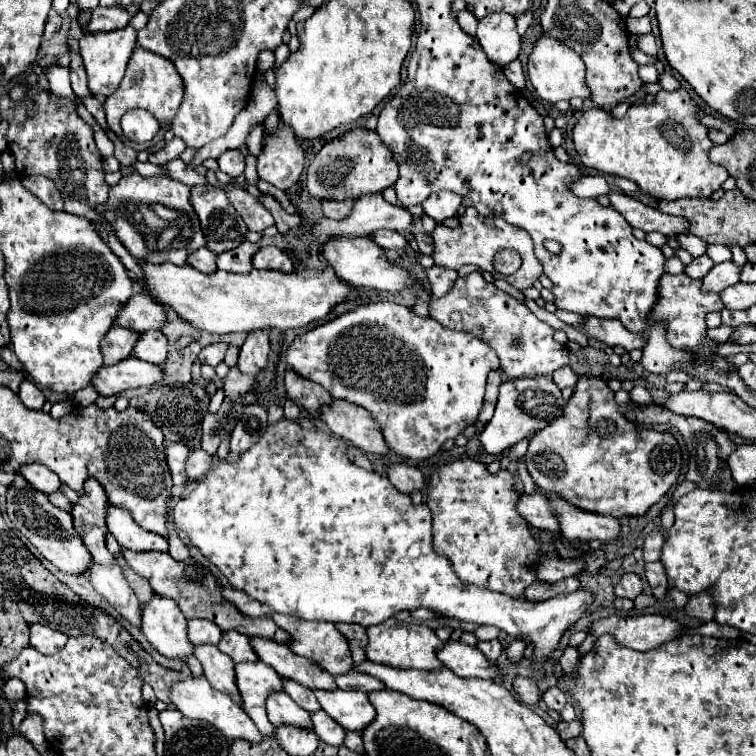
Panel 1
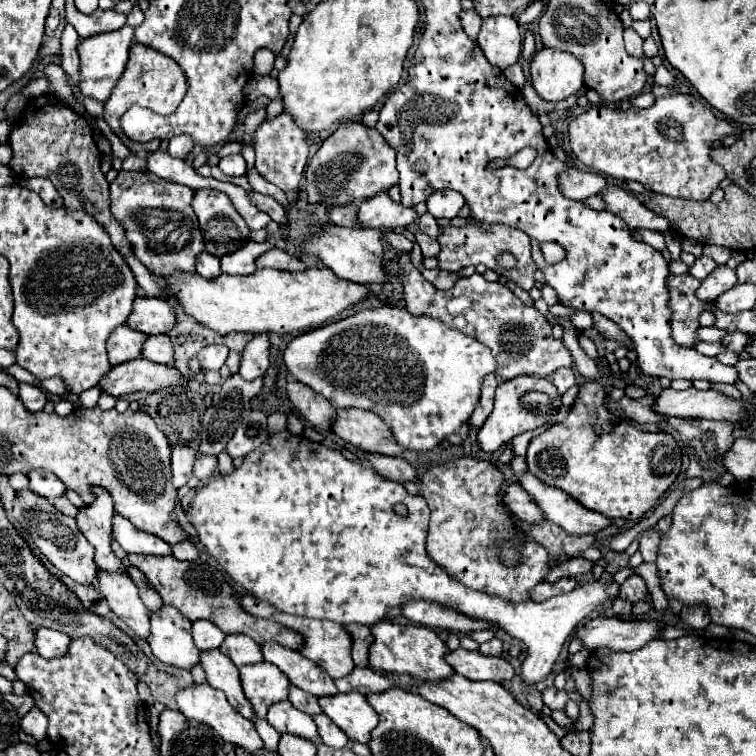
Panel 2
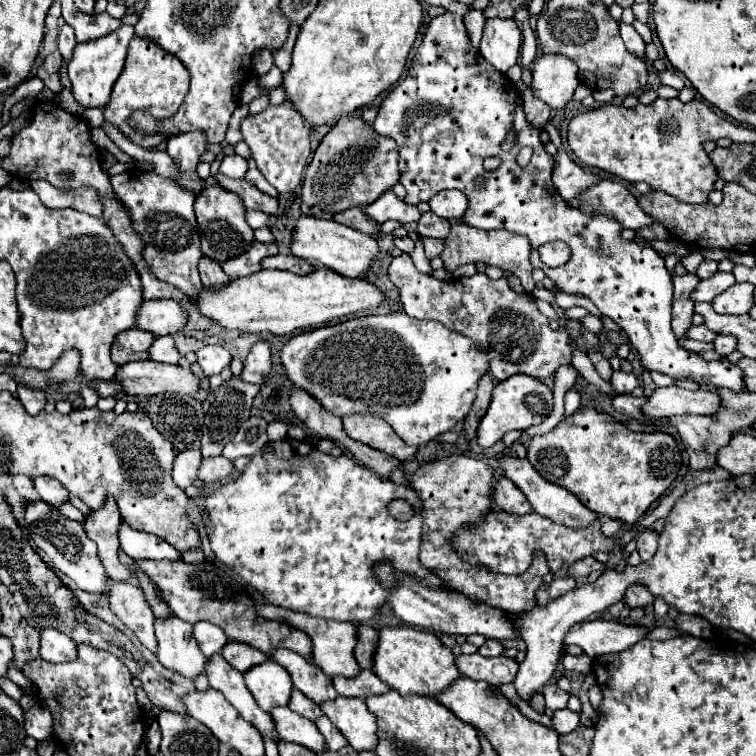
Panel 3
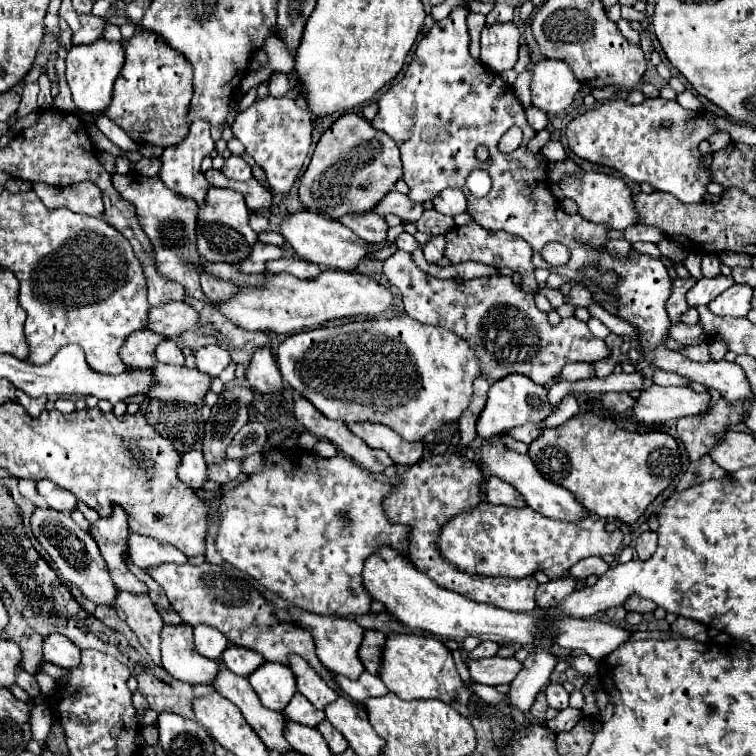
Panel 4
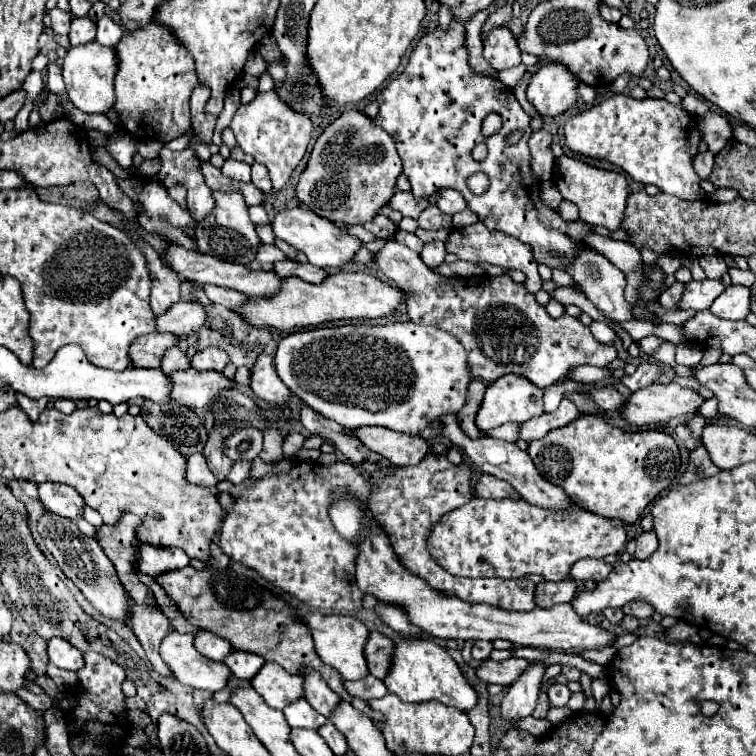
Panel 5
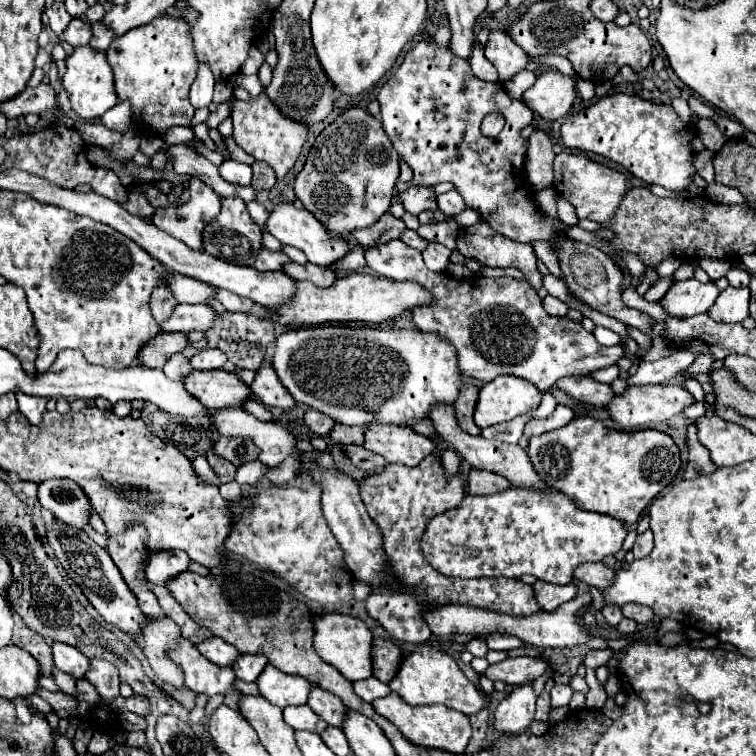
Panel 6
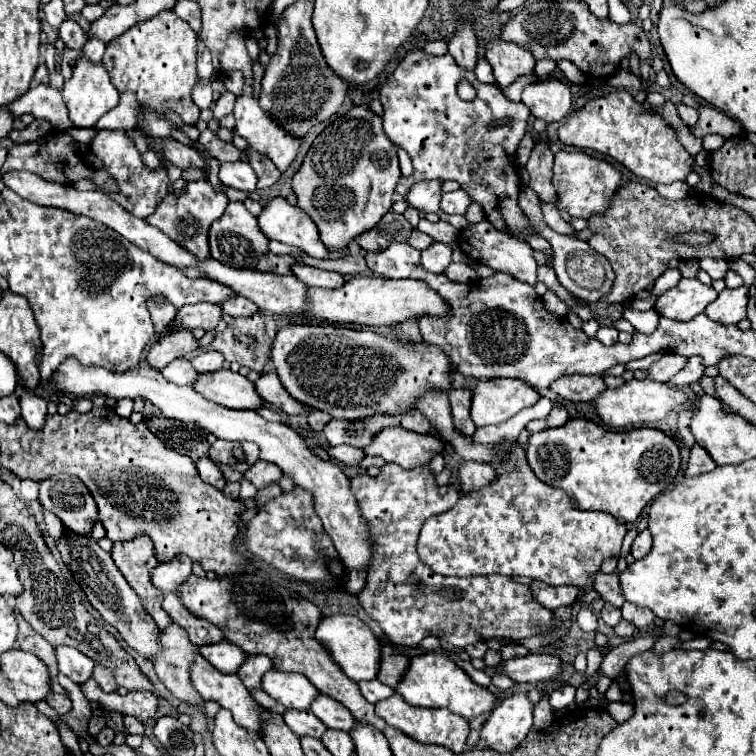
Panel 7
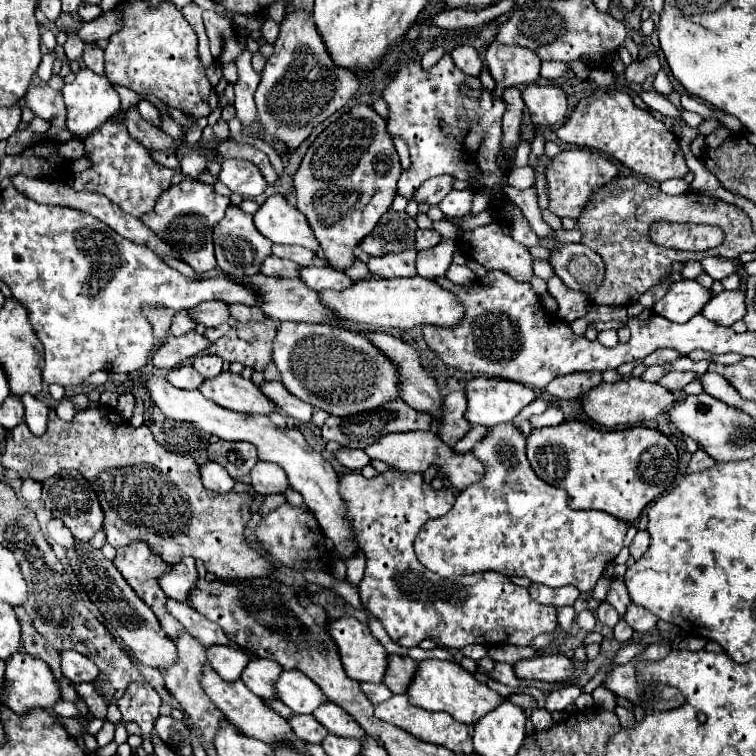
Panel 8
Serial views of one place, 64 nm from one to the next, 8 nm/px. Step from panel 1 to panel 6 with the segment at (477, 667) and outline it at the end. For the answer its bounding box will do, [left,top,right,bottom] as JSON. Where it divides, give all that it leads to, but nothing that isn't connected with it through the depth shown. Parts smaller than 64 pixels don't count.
[484,658,550,686]

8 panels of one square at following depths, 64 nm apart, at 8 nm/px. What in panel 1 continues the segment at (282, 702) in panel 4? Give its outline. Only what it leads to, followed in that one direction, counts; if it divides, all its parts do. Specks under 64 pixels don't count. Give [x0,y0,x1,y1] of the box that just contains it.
[236,662,284,738]

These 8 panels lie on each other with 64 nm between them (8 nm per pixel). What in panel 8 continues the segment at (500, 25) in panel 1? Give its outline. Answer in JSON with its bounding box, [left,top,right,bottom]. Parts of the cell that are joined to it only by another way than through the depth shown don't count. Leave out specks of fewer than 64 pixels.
[486,42,540,88]

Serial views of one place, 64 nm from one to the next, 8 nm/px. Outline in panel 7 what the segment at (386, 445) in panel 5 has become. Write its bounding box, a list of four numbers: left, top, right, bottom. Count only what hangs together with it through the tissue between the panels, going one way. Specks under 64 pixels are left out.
[364,428,444,468]

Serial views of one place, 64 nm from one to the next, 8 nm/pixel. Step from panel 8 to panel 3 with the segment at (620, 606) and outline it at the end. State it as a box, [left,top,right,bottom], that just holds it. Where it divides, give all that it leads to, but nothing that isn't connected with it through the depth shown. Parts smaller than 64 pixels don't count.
[568,556,606,576]

